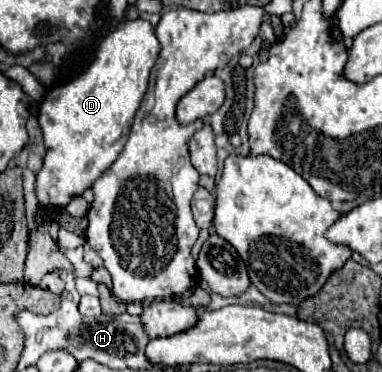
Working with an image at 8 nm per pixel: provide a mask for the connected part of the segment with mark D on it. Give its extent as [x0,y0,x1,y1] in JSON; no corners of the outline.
[36,18,160,208]

